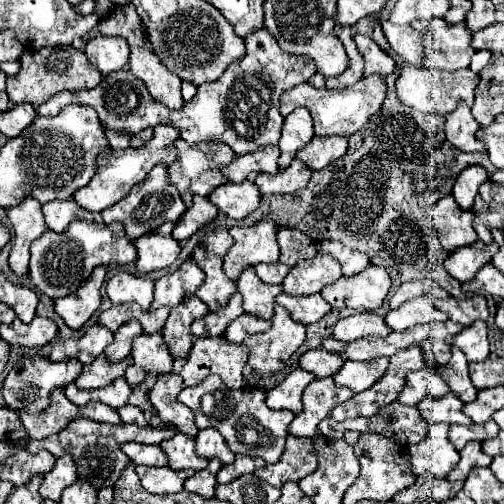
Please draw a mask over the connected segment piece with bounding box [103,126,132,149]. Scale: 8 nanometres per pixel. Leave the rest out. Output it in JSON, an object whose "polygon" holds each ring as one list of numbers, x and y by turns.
{"polygon":[[105,126,103,129,112,149,125,149,130,146,132,136,123,134,123,132,115,132,109,128,105,128]]}

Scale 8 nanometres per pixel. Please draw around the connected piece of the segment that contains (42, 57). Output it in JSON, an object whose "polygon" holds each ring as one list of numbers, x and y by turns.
{"polygon":[[55,46,55,48,41,48,33,52,25,52,21,56,21,70,17,76,7,78,7,94,9,100,19,104,19,102,29,102,33,106,39,106,47,102,51,96,63,90,91,90,101,82,99,70,95,70,87,56,81,50,75,50,73,46]]}

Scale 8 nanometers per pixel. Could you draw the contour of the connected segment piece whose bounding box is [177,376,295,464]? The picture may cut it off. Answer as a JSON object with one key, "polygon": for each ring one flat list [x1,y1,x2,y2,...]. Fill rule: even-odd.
{"polygon":[[207,376,203,380,203,384,185,388,177,396,177,400,183,402,189,410,193,410,195,426,199,430,203,430,203,428,219,430,233,454,263,458,267,464,279,462,279,456,283,454,283,448,285,448,285,438,289,434,287,426,291,424,295,414,291,414,289,410,279,410,277,412,277,410,267,408,263,390,251,388,251,386,229,390,229,388,225,388,225,384,221,382,219,376],[205,394,211,394,215,398,213,408,209,408,209,412,203,412,203,408,201,408,201,398]]}

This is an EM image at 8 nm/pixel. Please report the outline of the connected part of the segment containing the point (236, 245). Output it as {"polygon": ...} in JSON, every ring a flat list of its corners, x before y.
{"polygon":[[261,220,249,228,229,228,233,246,225,254,223,272,227,278,237,280,243,268,267,262,273,264,279,258,279,246,275,240,277,226,271,220]]}

